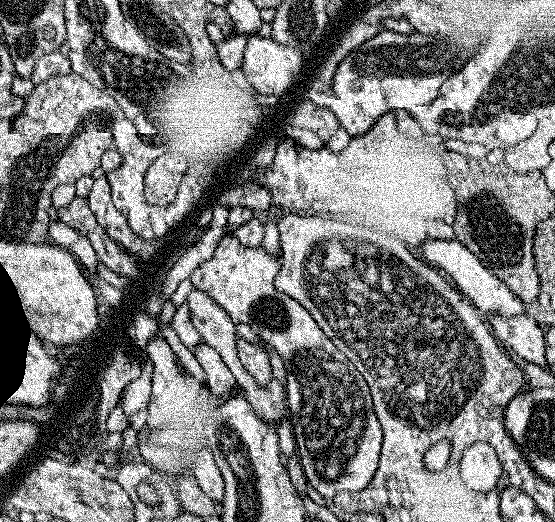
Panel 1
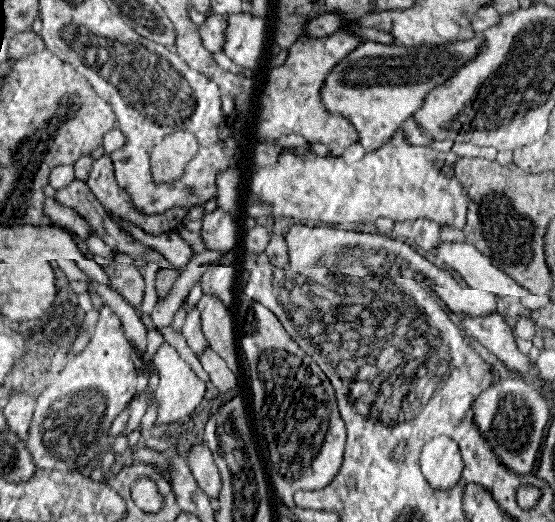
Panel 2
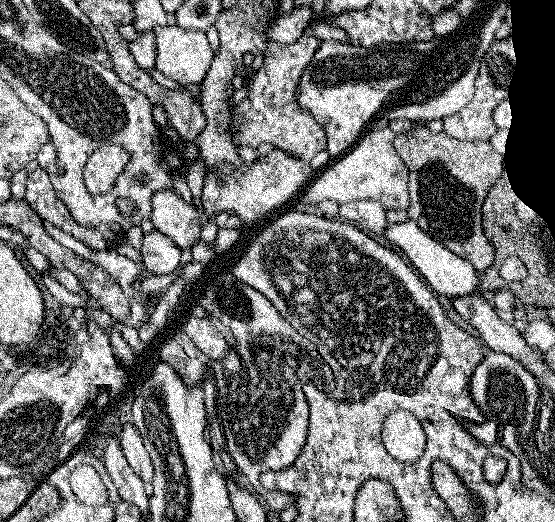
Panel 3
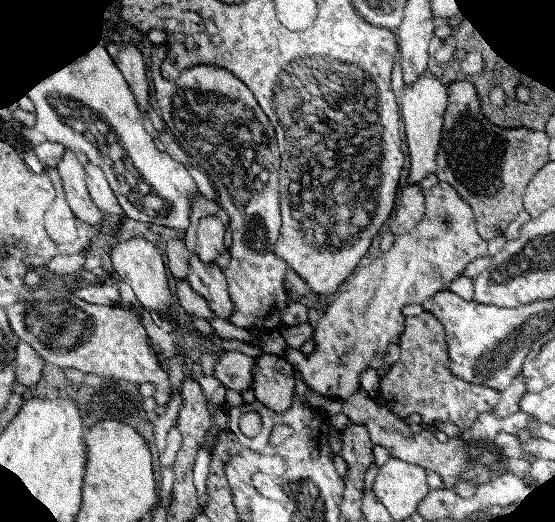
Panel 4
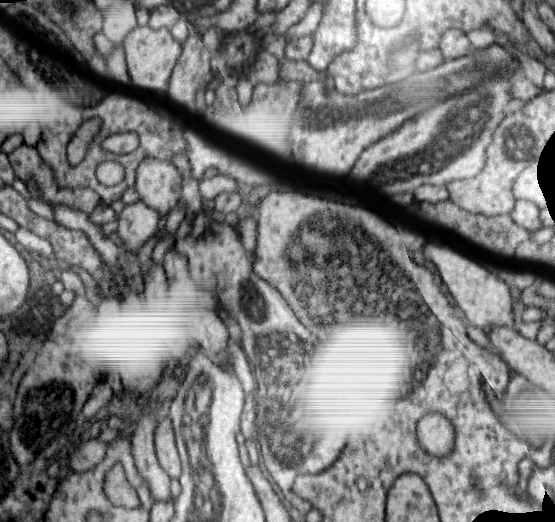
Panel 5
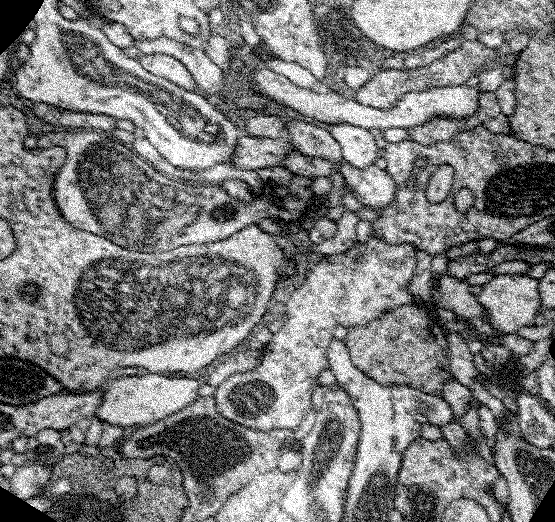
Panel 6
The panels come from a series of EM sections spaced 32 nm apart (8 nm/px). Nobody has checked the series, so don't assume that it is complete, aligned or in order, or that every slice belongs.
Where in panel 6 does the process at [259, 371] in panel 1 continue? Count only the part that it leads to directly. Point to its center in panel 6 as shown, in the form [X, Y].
[253, 153]

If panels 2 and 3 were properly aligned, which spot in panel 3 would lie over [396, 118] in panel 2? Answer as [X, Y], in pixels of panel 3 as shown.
[359, 117]

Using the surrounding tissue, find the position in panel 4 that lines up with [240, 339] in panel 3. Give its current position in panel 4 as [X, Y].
[232, 212]

